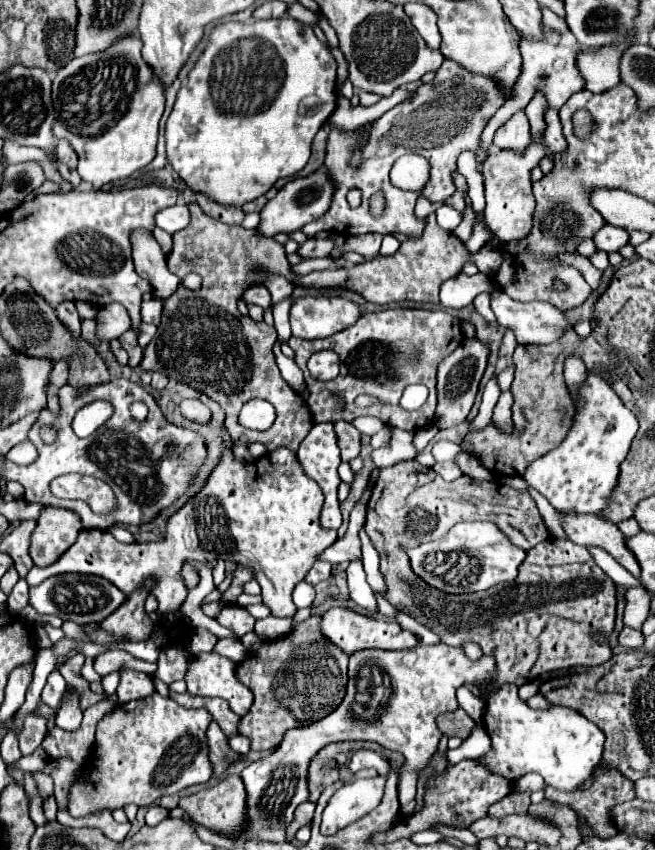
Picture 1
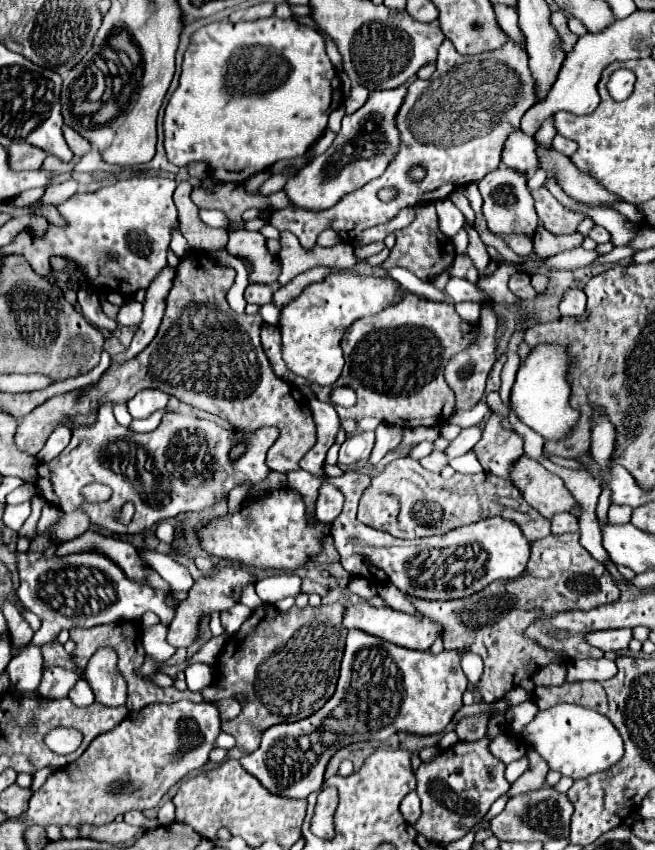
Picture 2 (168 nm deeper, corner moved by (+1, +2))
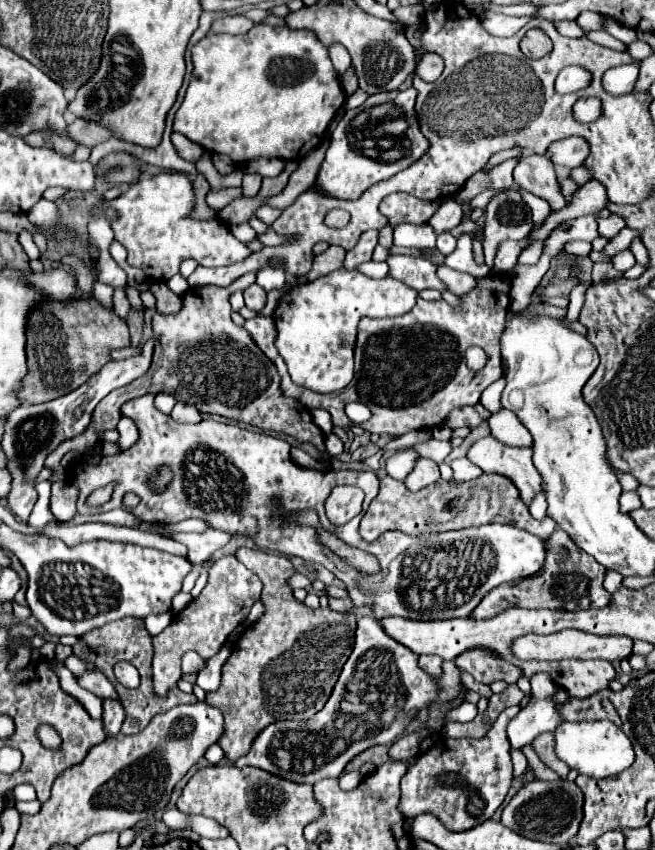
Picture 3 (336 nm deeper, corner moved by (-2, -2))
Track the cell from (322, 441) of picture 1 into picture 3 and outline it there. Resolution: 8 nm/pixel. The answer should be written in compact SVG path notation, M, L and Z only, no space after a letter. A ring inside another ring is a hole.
M349 485L335 487L325 503L327 517L331 523L343 525L351 521L357 513L361 513L361 503L363 503L363 491L359 487L349 487Z

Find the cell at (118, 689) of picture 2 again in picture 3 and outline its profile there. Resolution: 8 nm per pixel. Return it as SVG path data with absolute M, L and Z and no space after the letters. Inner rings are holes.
M105 699L103 701L103 725L105 725L105 733L107 733L107 739L109 737L115 737L121 729L121 723L125 719L125 709L119 701L113 701L113 699Z

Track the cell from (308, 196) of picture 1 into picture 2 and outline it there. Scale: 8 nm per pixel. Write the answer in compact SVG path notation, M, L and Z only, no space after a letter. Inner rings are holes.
M396 87L390 91L372 91L370 99L356 113L346 115L342 129L334 139L332 147L314 157L300 173L290 177L284 185L284 193L292 207L324 211L336 205L346 193L352 193L366 185L368 181L380 177L388 163L398 153L398 129L392 117L396 117L406 95L406 87Z

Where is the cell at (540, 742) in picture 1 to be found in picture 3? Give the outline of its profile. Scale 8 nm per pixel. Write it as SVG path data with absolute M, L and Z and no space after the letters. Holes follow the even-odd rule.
M565 721L555 731L555 743L557 743L555 751L559 759L563 759L571 769L577 769L583 775L597 779L621 773L635 759L631 741L611 721L581 721L581 723Z

